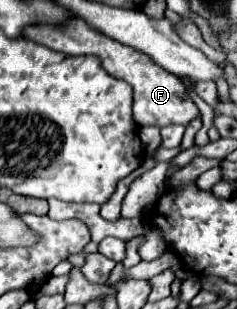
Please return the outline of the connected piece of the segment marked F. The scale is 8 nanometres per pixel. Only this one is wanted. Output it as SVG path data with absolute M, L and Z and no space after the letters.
M80 19L74 21L66 21L66 25L58 25L58 29L54 29L54 25L28 25L26 33L22 33L22 37L32 39L40 45L46 45L54 51L66 53L66 55L96 55L102 61L102 67L118 79L124 79L126 83L132 85L134 89L134 119L138 125L158 125L158 127L166 127L174 123L180 125L188 125L194 117L200 115L198 107L194 105L194 101L190 99L186 87L182 85L182 81L172 75L166 73L166 69L154 65L154 61L150 61L144 53L126 47L106 35L102 35L100 31L94 31L90 25L86 25Z

